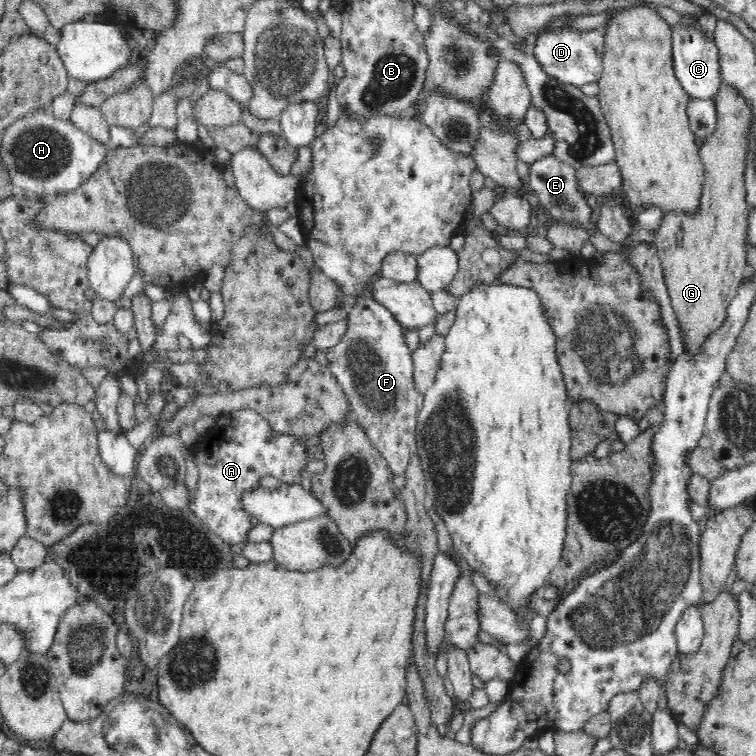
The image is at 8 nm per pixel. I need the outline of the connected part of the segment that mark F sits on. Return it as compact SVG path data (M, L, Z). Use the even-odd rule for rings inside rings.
M359 298L356 306L346 318L347 330L344 337L327 352L327 367L342 387L351 418L358 421L364 432L387 460L390 470L398 476L404 475L412 454L416 453L416 420L418 414L418 392L412 378L412 351L406 344L405 327L398 323L396 317L384 305L374 298Z

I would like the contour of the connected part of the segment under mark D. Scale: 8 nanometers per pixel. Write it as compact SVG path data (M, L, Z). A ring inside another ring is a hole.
M603 29L548 31L537 38L531 52L542 65L542 69L560 82L577 87L597 82L603 72L602 50L604 50Z

